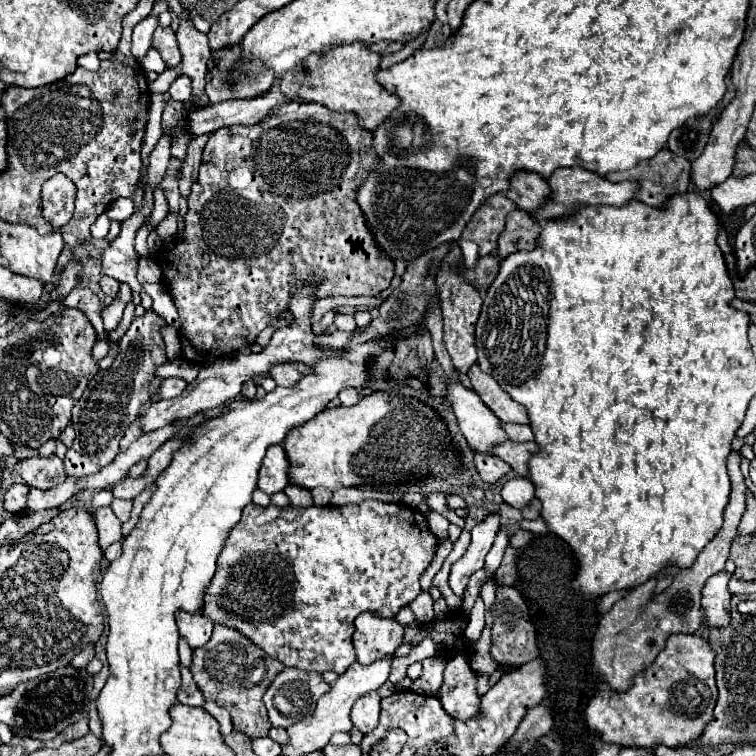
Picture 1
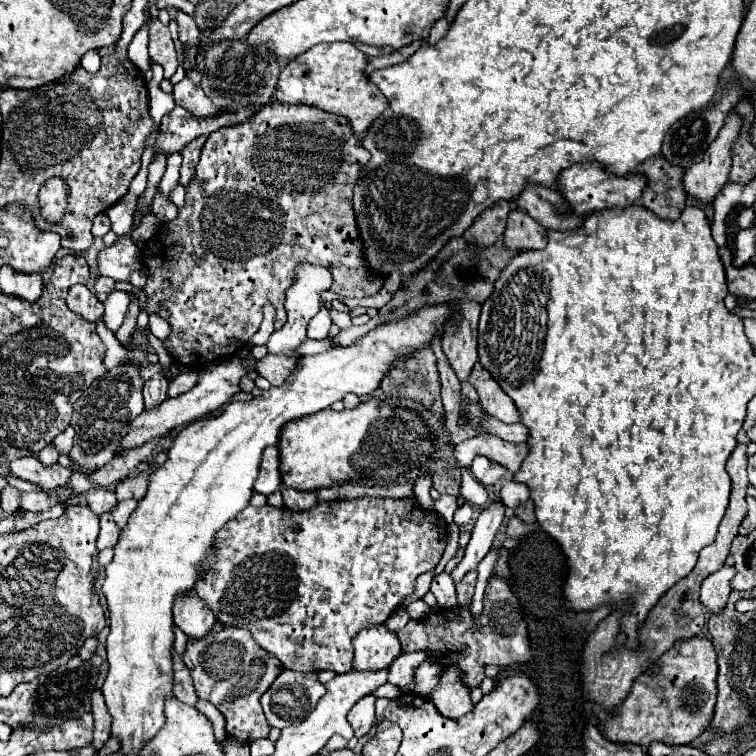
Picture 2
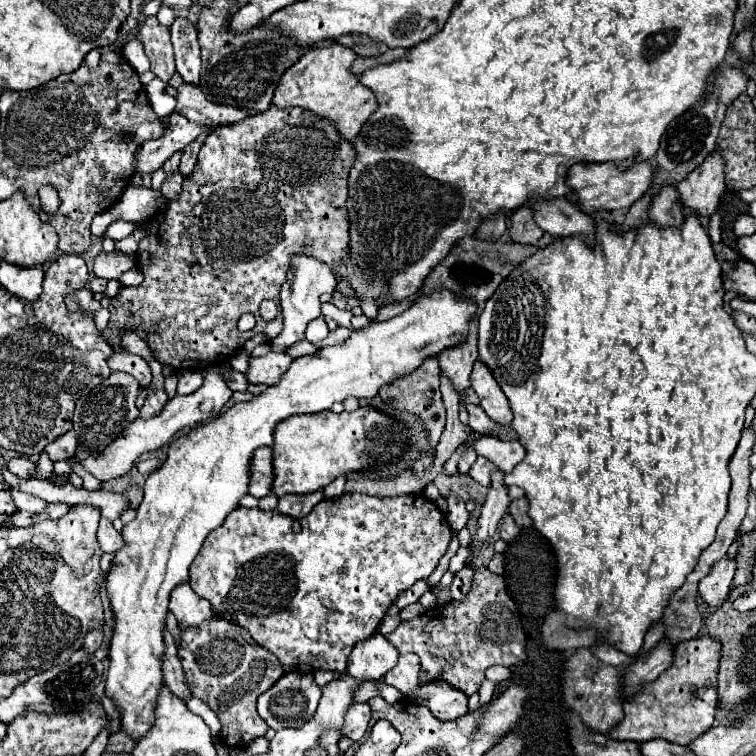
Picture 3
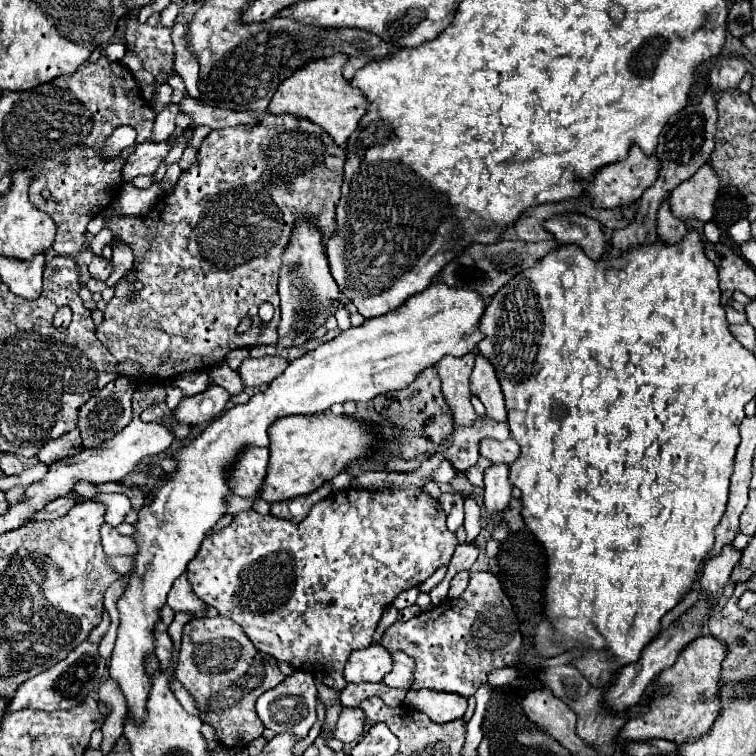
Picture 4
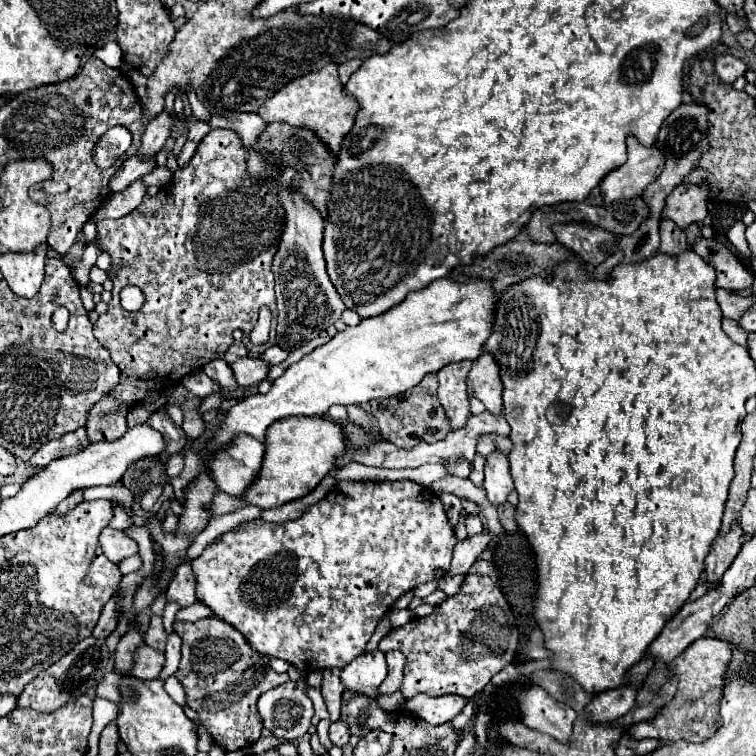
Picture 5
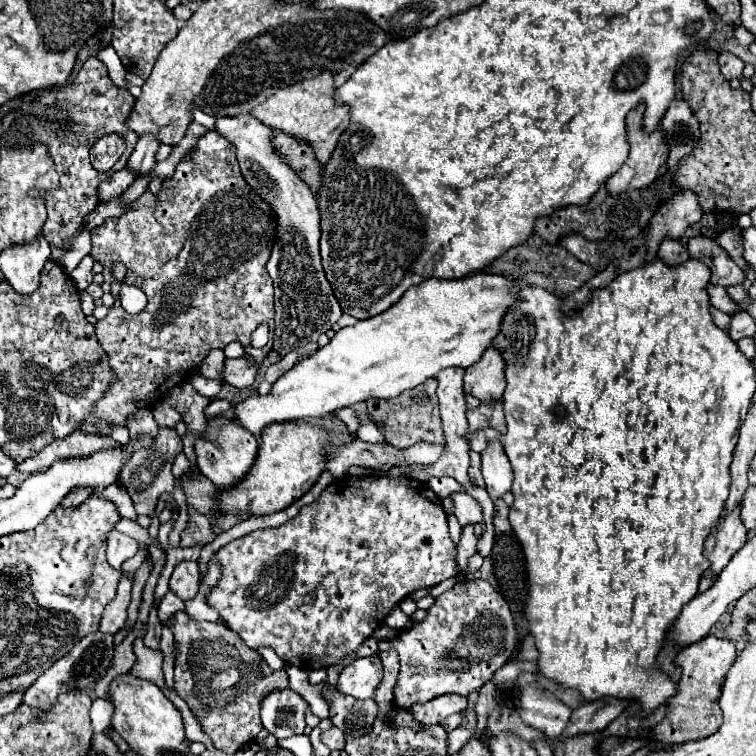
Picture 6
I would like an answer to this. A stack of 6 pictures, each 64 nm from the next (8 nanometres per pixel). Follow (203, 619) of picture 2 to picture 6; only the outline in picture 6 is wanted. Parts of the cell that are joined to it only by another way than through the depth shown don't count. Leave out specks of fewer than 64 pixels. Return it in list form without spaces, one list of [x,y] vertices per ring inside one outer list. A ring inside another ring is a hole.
[[[180,562],[170,578],[170,590],[184,602],[192,600],[200,586],[198,562]]]

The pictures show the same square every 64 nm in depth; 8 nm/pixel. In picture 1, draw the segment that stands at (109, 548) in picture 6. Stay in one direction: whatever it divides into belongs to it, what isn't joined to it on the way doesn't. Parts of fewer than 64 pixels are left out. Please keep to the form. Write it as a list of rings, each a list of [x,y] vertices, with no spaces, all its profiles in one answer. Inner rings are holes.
[[[98,508],[92,512],[96,526],[98,526],[98,534],[100,534],[100,548],[108,548],[112,542],[122,538],[120,532],[120,520],[116,518],[116,514],[112,512],[112,508]]]

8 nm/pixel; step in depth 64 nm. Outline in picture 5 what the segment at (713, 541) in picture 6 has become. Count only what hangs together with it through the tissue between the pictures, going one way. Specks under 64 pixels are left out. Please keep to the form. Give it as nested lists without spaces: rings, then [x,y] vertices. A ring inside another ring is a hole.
[[[736,524],[736,528],[732,528],[732,532],[728,532],[728,536],[716,536],[716,540],[712,542],[710,554],[706,558],[706,570],[704,570],[706,582],[708,582],[710,588],[720,584],[724,572],[730,568],[736,554],[740,552],[742,534],[744,534],[742,528]]]

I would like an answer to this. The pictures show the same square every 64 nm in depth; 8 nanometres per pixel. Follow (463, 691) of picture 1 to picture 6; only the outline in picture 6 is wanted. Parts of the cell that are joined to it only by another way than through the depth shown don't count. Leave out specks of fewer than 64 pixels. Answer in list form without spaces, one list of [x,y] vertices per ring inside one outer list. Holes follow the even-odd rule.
[[[444,694],[444,696],[438,696],[436,700],[428,700],[424,704],[422,702],[414,704],[410,708],[410,712],[420,724],[430,726],[430,724],[440,724],[440,720],[448,718],[450,714],[462,712],[466,706],[468,706],[468,702],[466,702],[464,696]]]

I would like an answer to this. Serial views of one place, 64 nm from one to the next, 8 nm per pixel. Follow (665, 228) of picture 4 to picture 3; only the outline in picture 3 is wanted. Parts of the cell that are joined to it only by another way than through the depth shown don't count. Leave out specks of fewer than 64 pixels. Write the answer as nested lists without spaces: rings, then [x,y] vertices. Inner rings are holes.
[[[664,184],[656,196],[652,196],[652,204],[648,216],[658,226],[680,226],[684,220],[684,206],[680,204],[680,194],[676,184]]]

